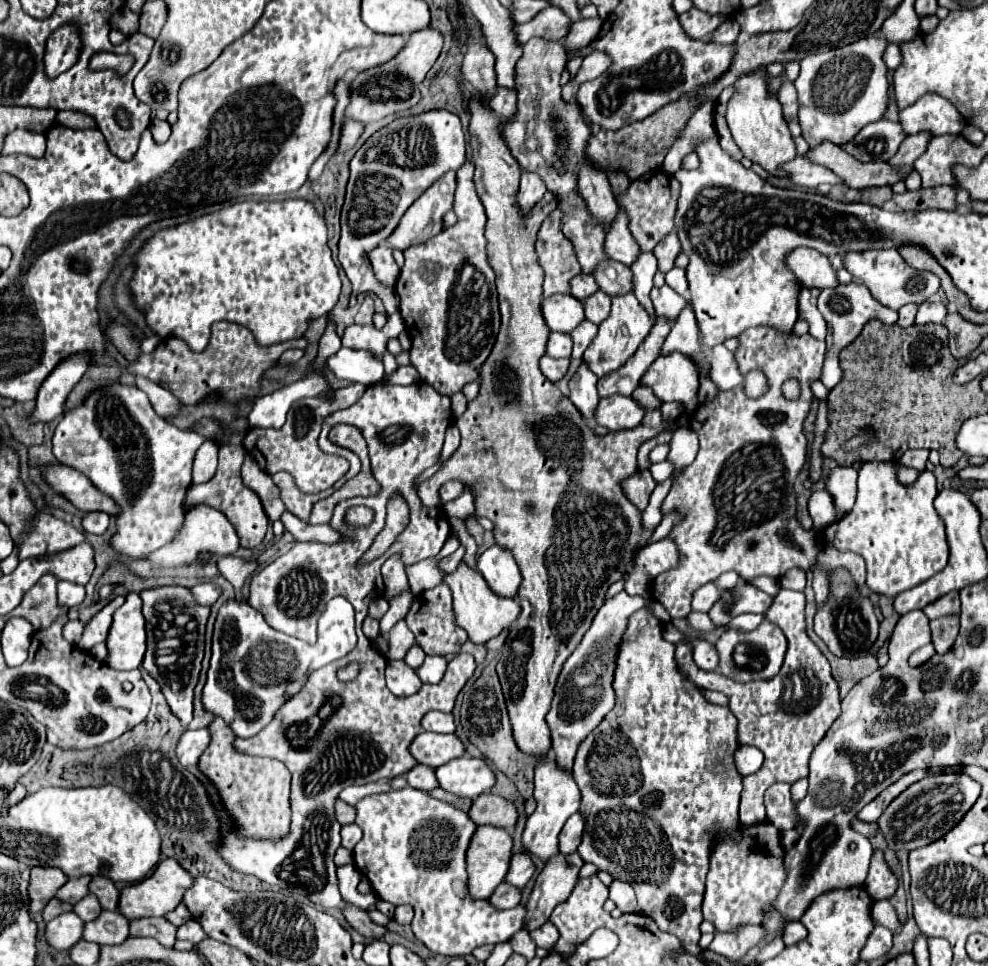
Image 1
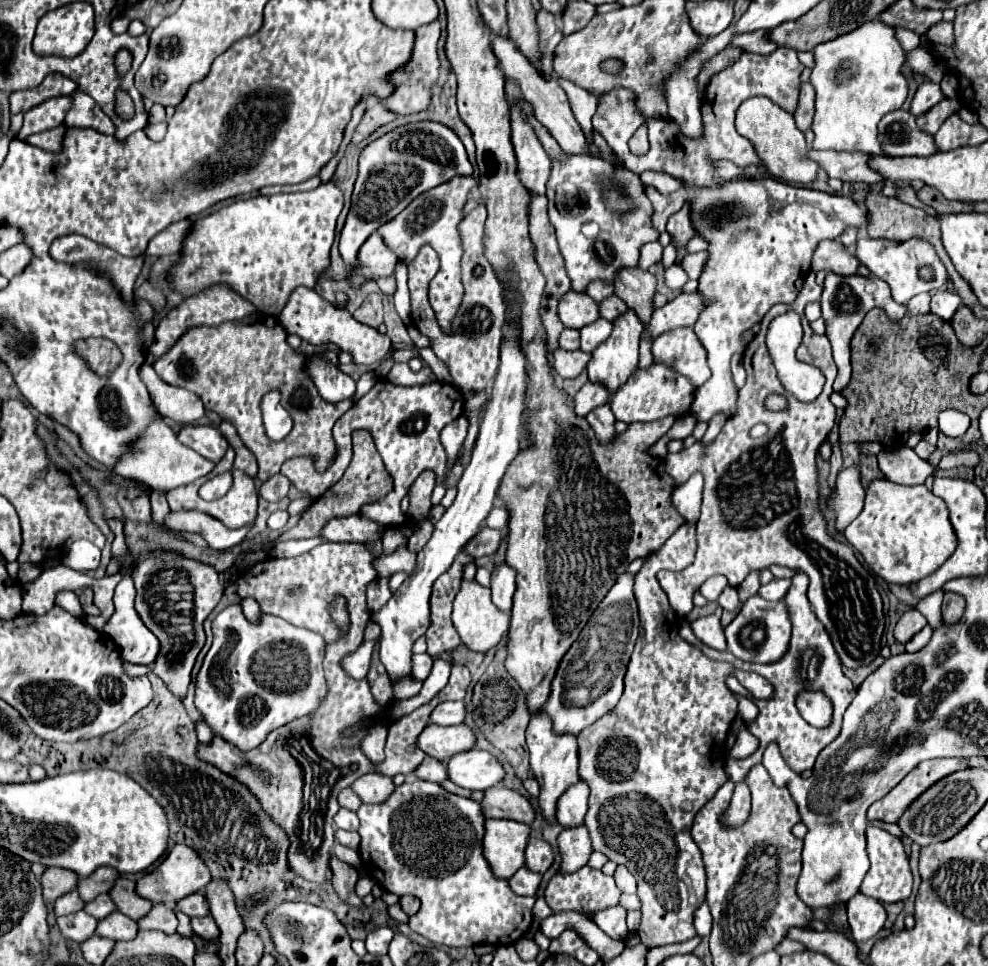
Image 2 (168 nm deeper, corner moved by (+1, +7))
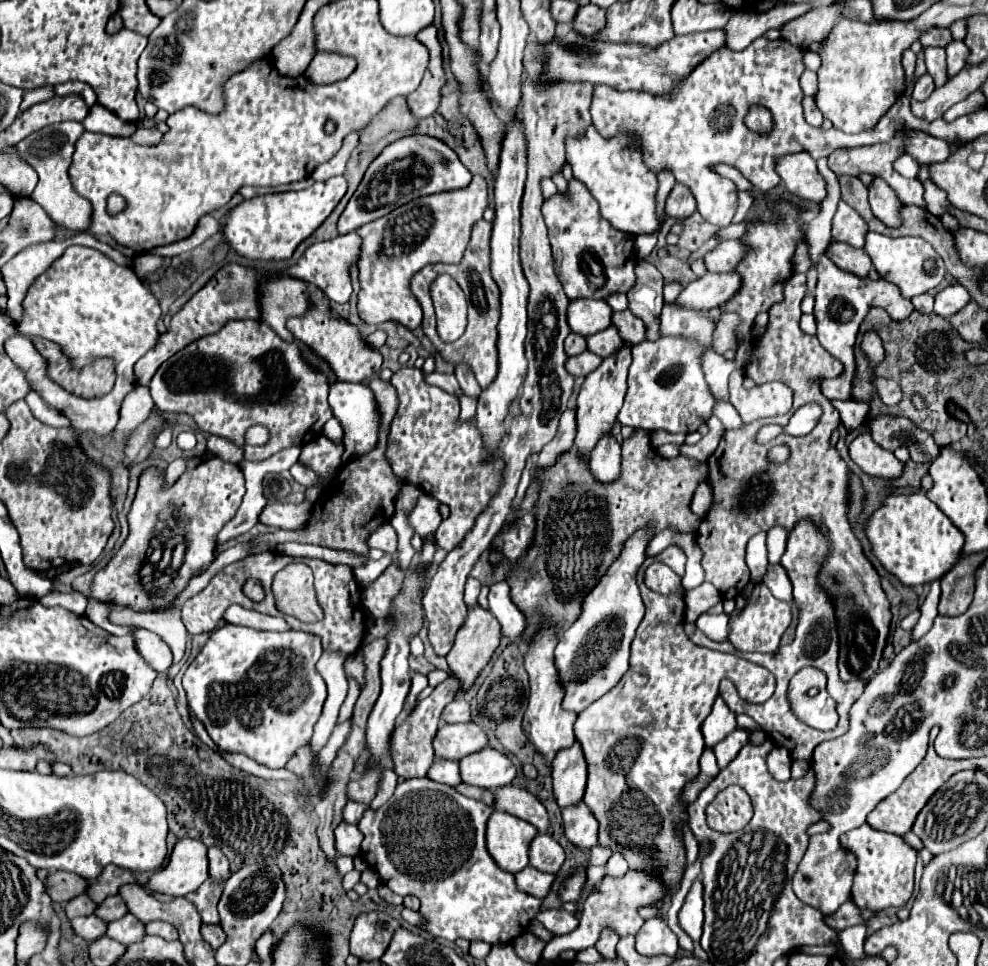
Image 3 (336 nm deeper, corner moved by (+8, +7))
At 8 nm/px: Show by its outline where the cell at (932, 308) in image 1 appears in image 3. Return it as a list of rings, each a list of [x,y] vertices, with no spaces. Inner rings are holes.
[[[960,284],[946,286],[934,298],[934,314],[942,316],[942,318],[950,318],[958,310],[962,310],[968,302],[970,302],[970,296],[964,286],[960,286]]]

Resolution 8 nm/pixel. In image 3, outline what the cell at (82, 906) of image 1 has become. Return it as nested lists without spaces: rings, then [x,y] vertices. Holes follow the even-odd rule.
[[[108,896],[108,898],[106,898],[102,904],[98,904],[96,910],[94,910],[94,914],[96,914],[98,918],[102,918],[104,922],[118,920],[118,918],[122,918],[126,912],[128,912],[128,908],[124,906],[124,902],[122,902],[120,896]]]

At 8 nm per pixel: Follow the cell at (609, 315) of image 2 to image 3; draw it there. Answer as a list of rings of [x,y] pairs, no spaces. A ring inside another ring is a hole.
[[[630,310],[612,312],[612,326],[616,326],[620,336],[632,344],[644,340],[644,324]]]

